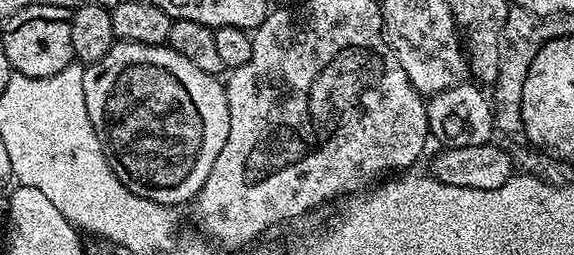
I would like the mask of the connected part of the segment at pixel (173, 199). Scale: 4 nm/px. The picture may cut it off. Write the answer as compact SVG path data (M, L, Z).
M117 42L113 44L112 49L98 63L85 67L82 90L86 98L86 114L90 114L90 122L98 134L98 142L106 154L110 170L114 170L114 174L122 182L122 186L126 186L126 190L130 190L147 200L153 200L155 204L165 206L177 206L176 204L184 204L187 200L189 203L197 196L214 166L214 158L218 158L222 146L226 146L226 134L230 130L228 94L225 85L217 77L198 70L198 66L193 66L188 59L182 58L182 54L178 54L173 48L159 44L125 44Z

